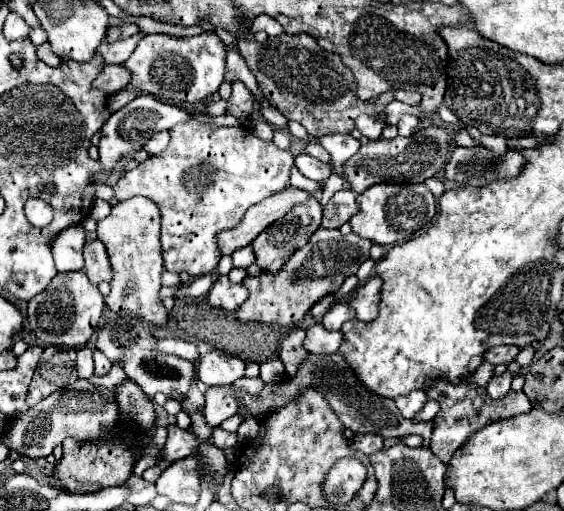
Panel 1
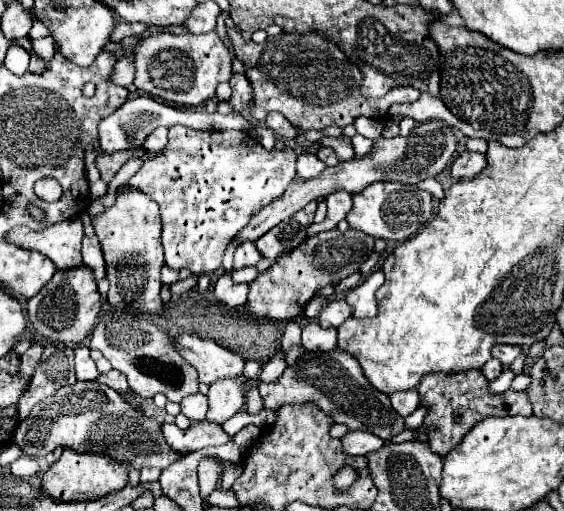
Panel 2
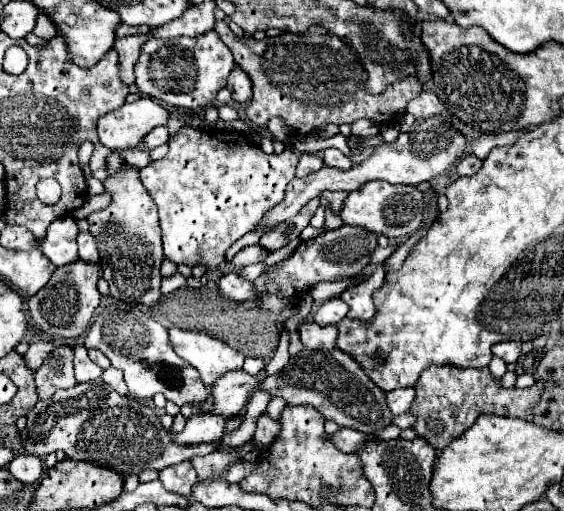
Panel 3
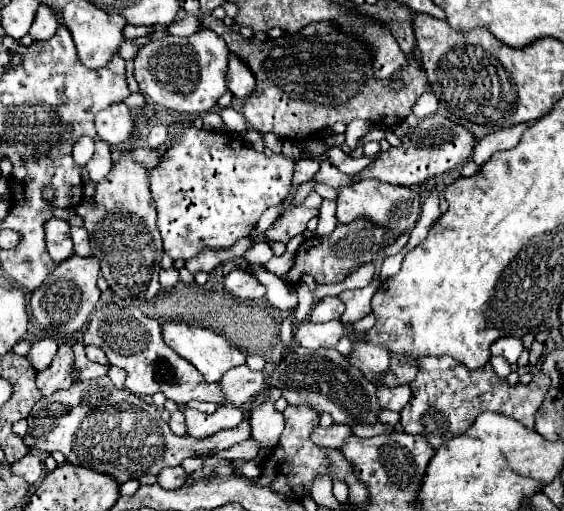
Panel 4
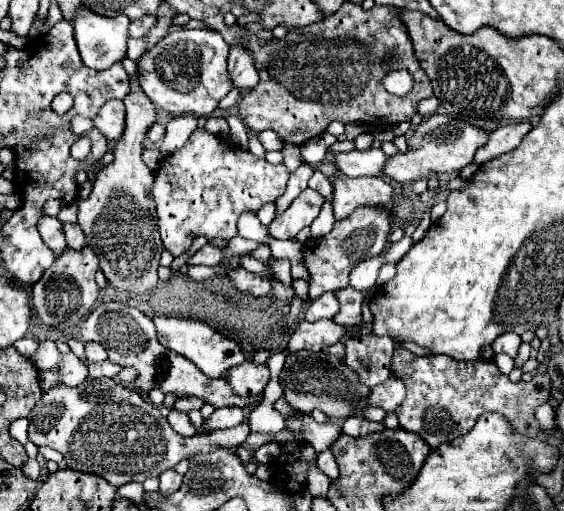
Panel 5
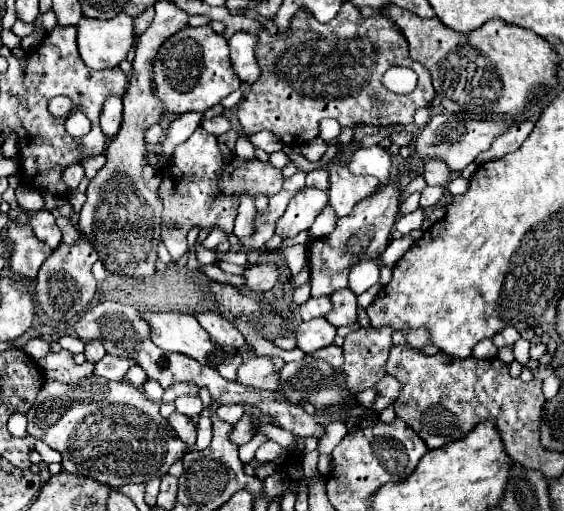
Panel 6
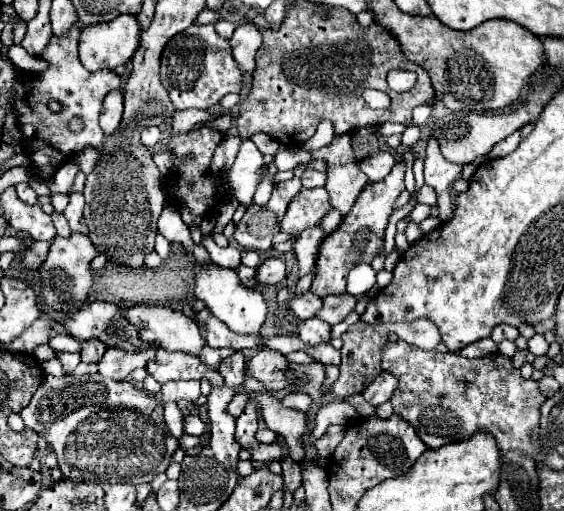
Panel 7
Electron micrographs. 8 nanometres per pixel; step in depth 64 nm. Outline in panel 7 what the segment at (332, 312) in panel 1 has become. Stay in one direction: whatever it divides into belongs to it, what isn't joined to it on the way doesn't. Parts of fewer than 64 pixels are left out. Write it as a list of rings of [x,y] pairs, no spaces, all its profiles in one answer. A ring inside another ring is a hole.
[[[306,292],[304,296],[294,296],[294,300],[290,302],[290,310],[300,318],[300,320],[308,320],[314,318],[318,310],[322,310],[322,300],[318,296],[312,296],[312,292]]]

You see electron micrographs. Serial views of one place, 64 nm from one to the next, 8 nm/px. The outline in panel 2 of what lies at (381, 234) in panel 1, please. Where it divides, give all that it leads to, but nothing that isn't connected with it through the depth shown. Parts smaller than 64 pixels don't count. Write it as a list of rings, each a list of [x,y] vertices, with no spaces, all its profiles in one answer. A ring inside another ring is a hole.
[[[374,182],[352,198],[354,206],[348,214],[348,224],[352,230],[360,230],[372,238],[382,238],[386,242],[404,242],[412,238],[430,218],[432,218],[432,194],[420,190],[414,184],[396,182]]]

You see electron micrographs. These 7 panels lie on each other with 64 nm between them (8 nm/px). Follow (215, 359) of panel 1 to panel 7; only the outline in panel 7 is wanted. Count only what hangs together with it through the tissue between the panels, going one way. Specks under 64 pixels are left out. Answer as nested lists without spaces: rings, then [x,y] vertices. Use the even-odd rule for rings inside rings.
[[[132,306],[126,316],[140,328],[140,336],[144,336],[144,340],[156,342],[164,350],[180,350],[200,356],[206,346],[198,324],[178,310],[164,306]]]

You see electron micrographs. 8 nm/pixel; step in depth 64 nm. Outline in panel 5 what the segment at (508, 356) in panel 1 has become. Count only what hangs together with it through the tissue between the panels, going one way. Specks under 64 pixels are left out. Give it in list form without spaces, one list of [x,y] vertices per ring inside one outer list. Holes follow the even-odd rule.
[[[506,332],[504,336],[498,336],[498,338],[492,342],[492,350],[494,350],[494,354],[504,352],[504,354],[508,354],[510,358],[516,358],[520,344],[522,344],[522,340],[520,340],[518,334]]]

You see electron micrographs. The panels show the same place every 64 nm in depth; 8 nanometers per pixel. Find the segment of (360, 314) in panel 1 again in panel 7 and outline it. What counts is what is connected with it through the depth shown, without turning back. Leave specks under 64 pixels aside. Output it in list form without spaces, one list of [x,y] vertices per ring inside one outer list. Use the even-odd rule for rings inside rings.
[[[344,292],[344,294],[338,294],[338,296],[326,296],[324,298],[324,308],[318,312],[318,318],[328,322],[328,324],[338,324],[342,322],[356,306],[356,296]]]

